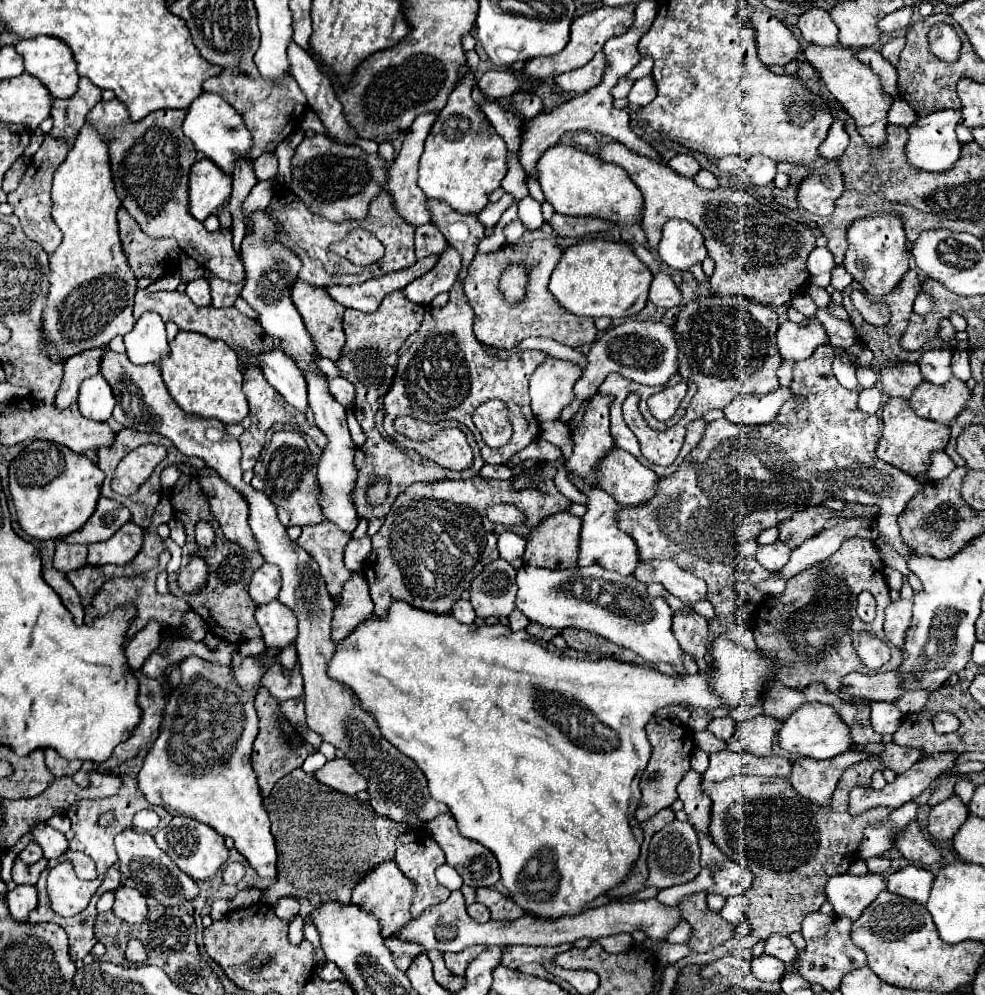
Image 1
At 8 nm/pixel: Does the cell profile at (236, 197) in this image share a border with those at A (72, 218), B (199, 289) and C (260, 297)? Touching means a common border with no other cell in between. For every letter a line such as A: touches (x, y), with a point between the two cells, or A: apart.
A: apart
B: apart
C: touches (241, 245)

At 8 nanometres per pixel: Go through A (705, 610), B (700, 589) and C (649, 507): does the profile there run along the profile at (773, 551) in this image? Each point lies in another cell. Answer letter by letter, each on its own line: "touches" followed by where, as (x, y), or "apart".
A: apart
B: apart
C: touches (760, 563)

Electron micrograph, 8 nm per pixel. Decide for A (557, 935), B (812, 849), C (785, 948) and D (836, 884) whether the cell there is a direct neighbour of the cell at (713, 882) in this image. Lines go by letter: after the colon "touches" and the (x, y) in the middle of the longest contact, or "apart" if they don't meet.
A: touches (665, 905)
B: touches (733, 860)
C: apart
D: apart

